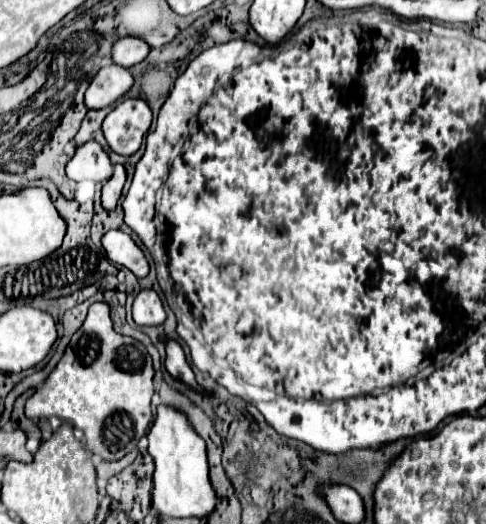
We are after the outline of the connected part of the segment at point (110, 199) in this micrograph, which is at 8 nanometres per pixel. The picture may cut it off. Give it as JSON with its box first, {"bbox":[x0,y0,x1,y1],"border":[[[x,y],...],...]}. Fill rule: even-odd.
{"bbox":[102,165,126,211],"border":[[[114,165],[114,175],[104,183],[102,187],[102,207],[106,211],[112,211],[120,199],[122,187],[126,181],[126,171],[122,165]]]}

